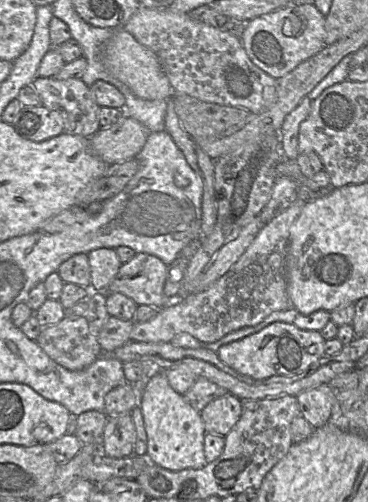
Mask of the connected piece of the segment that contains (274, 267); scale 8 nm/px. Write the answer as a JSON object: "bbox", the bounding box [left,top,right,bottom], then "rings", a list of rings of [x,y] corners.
{"bbox":[130,199,306,343],"rings":[[[297,199],[265,224],[238,261],[209,288],[170,302],[147,322],[134,322],[130,341],[165,343],[186,332],[203,343],[213,343],[233,331],[259,324],[272,312],[290,309],[285,277],[287,246],[290,228],[306,202]]]}

